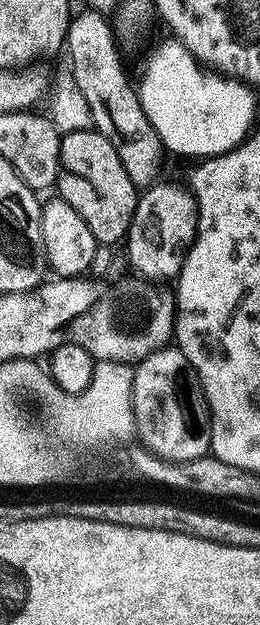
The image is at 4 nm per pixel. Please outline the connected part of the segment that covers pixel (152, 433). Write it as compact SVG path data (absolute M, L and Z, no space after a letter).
M176 347L157 349L143 360L136 362L133 371L133 423L136 436L141 436L140 444L148 449L150 453L156 454L168 461L190 461L206 456L210 452L208 432L196 433L185 409L181 406L180 395L181 385L185 381L184 373L190 372L189 360L183 355L183 351Z

